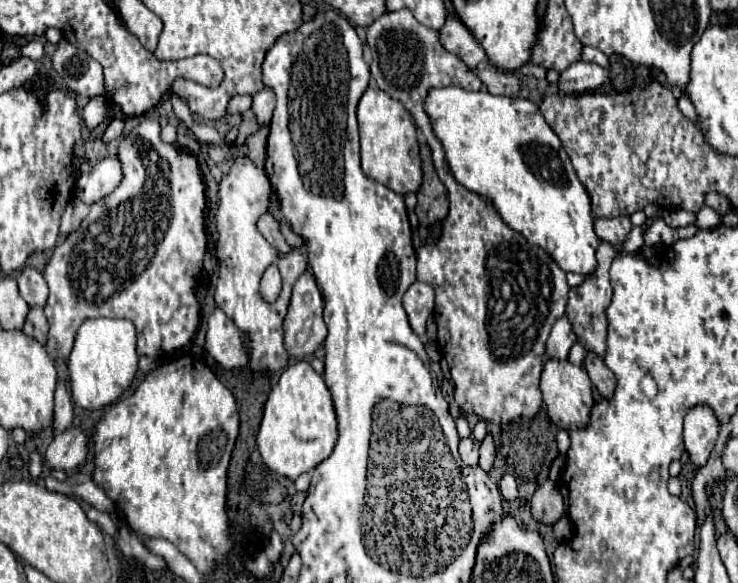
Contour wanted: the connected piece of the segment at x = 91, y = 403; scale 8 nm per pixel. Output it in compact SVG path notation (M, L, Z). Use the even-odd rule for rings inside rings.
M111 317L87 319L77 331L75 347L67 361L75 405L95 411L117 401L135 379L137 357L137 329L133 321Z

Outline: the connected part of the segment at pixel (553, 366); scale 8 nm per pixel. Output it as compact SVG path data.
M547 359L543 365L541 373L541 393L543 401L547 405L547 415L551 417L553 423L559 427L571 431L575 427L585 427L589 419L589 409L593 405L593 391L591 391L591 381L589 375L583 367L573 365L569 359Z

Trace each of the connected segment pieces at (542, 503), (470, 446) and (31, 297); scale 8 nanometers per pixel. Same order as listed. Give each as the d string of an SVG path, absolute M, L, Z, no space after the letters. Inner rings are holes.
M543 481L531 499L531 513L537 521L553 525L563 515L563 495L553 481Z
M461 439L459 441L459 455L461 455L465 465L477 467L477 463L479 463L479 447L477 447L477 443L473 439Z
M25 267L17 275L17 285L19 285L21 297L27 301L29 307L35 307L35 305L41 305L43 307L47 303L49 289L47 289L47 283L45 283L43 275L37 269Z

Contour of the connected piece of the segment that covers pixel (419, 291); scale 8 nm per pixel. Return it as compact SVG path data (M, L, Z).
M415 281L403 297L403 307L407 311L413 331L423 337L426 333L427 319L433 315L433 307L435 307L435 293L431 285Z

